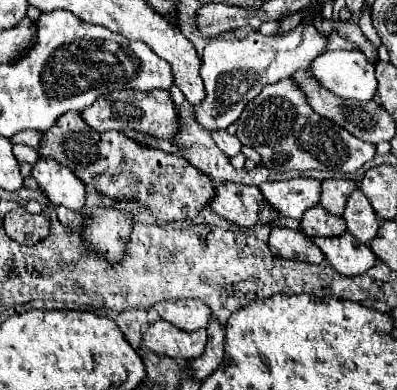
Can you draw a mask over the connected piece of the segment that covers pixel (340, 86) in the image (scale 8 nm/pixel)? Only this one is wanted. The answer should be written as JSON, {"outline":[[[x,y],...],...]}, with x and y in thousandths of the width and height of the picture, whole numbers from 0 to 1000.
{"outline":[[[904,126],[819,131],[783,162],[778,182],[814,223],[869,254],[935,259],[950,238],[945,167],[919,156]]]}

